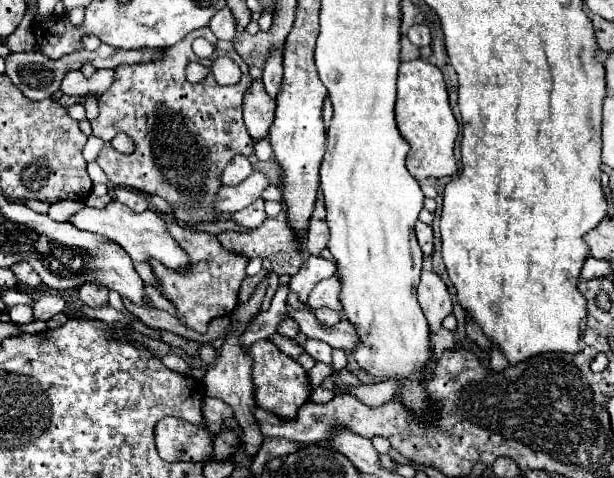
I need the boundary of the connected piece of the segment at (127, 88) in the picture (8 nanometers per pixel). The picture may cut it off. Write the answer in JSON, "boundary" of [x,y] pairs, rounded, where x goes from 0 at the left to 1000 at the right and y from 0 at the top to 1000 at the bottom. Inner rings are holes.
{"boundary":[[[327,59],[301,75],[292,92],[265,100],[262,126],[233,134],[191,138],[187,167],[161,201],[161,243],[148,251],[151,280],[171,293],[171,310],[158,326],[158,343],[178,368],[184,389],[207,389],[236,406],[256,406],[282,435],[282,460],[308,473],[327,464],[350,464],[350,410],[360,393],[360,360],[383,322],[409,326],[412,293],[393,247],[396,197],[409,180],[402,134],[386,109],[363,109],[350,100],[347,117],[327,126],[311,105],[318,79],[337,79],[353,92],[353,79],[340,59]],[[370,117],[393,142],[393,167],[379,180],[357,180],[340,151],[331,172],[308,176],[301,167],[301,138],[324,130],[337,142],[347,126]],[[191,280],[207,280],[220,297],[213,322],[197,322],[181,305]]]}

